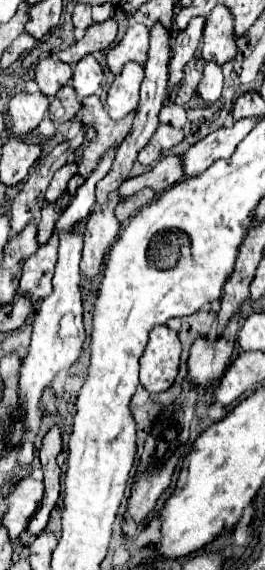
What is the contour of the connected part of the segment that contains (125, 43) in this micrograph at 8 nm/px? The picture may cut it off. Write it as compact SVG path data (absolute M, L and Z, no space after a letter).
M132 23L128 27L128 31L124 33L124 37L120 39L120 43L108 51L106 63L108 63L110 71L114 75L118 75L120 69L124 67L124 63L128 63L128 61L144 63L146 53L148 53L148 27Z

